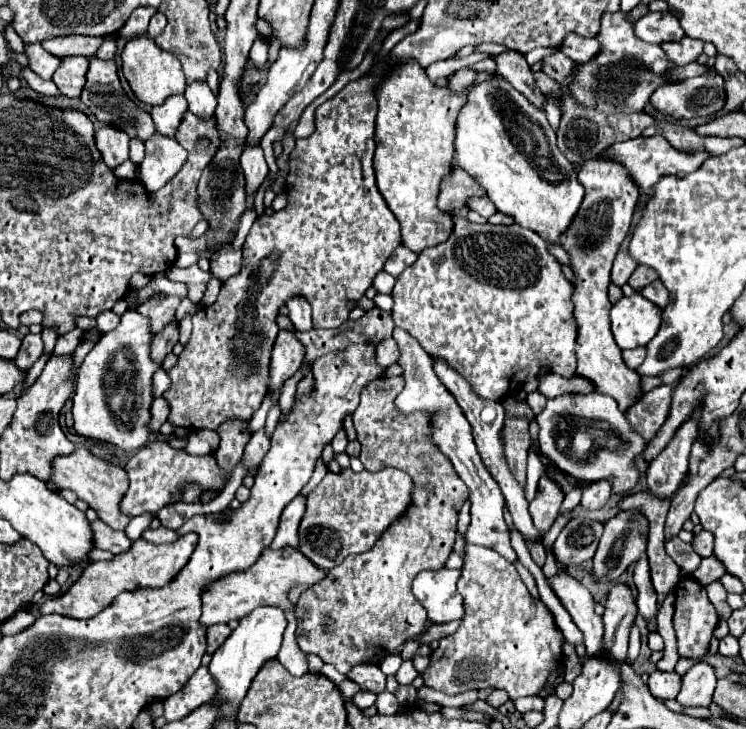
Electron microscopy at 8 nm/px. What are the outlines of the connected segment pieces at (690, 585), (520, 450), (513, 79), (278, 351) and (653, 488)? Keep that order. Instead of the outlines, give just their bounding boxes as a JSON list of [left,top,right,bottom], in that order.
[[674,576,718,658],[502,416,532,484],[492,50,544,110],[268,330,302,394],[646,408,700,498]]

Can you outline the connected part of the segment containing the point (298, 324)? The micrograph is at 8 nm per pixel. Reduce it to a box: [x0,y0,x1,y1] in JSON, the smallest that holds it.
[286,298,312,332]

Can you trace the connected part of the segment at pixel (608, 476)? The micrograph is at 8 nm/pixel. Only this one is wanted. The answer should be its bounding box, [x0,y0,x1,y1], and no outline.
[536,392,646,496]

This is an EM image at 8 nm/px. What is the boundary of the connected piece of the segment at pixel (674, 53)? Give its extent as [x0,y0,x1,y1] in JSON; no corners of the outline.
[660,36,704,66]

